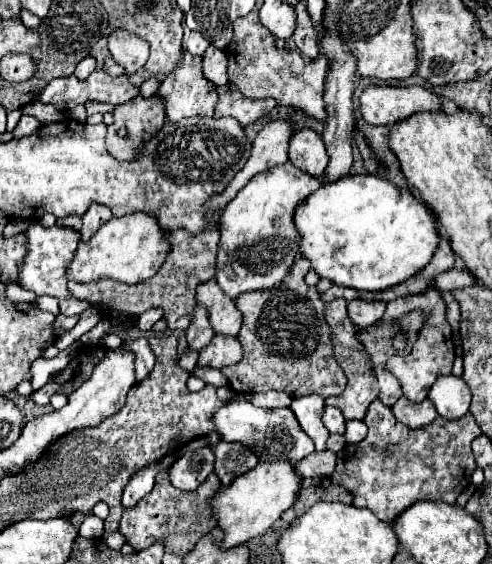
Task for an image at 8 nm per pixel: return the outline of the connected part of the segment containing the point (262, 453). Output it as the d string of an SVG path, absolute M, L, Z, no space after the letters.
M236 394L234 402L222 406L214 414L214 424L218 428L218 434L226 442L242 442L250 446L260 462L268 460L292 460L300 462L308 454L314 452L312 438L298 426L298 420L290 408L258 408L242 398L242 394Z

